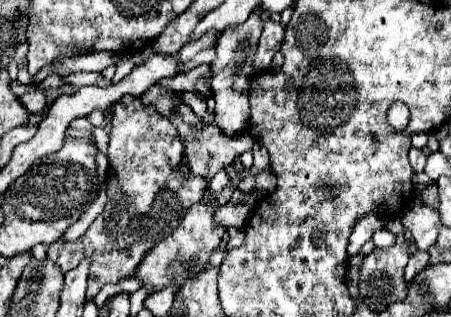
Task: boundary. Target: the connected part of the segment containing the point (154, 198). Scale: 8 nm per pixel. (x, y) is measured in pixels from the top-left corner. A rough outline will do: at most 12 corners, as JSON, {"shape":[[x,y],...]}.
{"shape":[[113,108],[107,212],[47,250],[119,284],[207,186],[183,186],[175,128]]}

